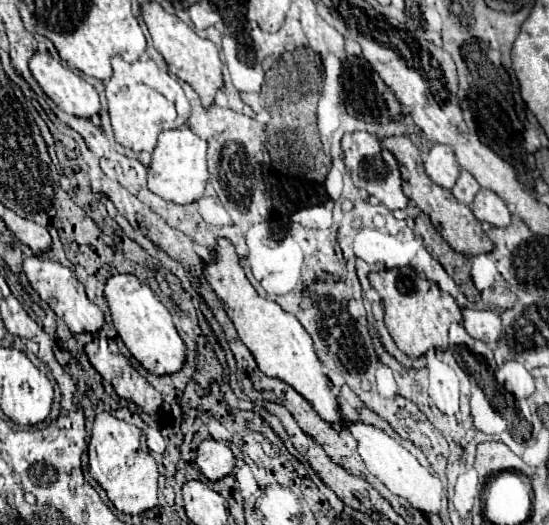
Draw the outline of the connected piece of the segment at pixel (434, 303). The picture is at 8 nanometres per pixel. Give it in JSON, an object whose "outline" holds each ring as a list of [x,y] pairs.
{"outline":[[[410,266],[370,272],[368,280],[382,298],[386,328],[402,352],[418,358],[426,354],[428,348],[448,348],[448,326],[462,320],[462,308],[454,298],[450,298],[450,294],[440,290],[436,282],[422,278]]]}

